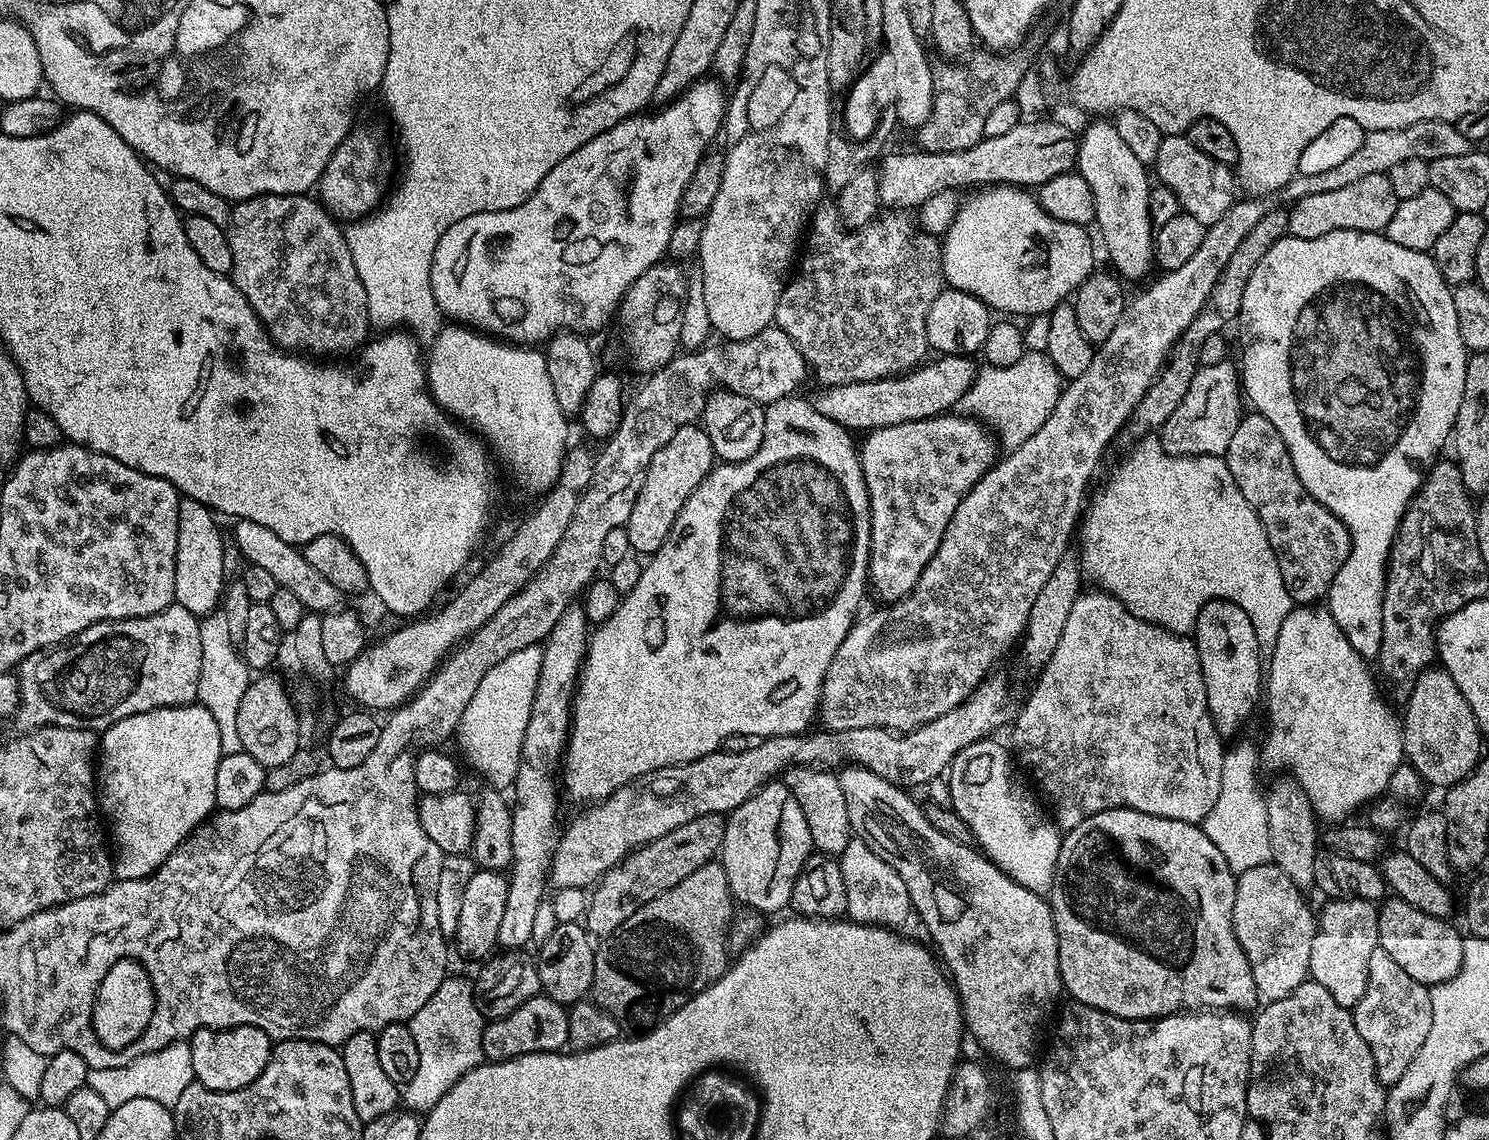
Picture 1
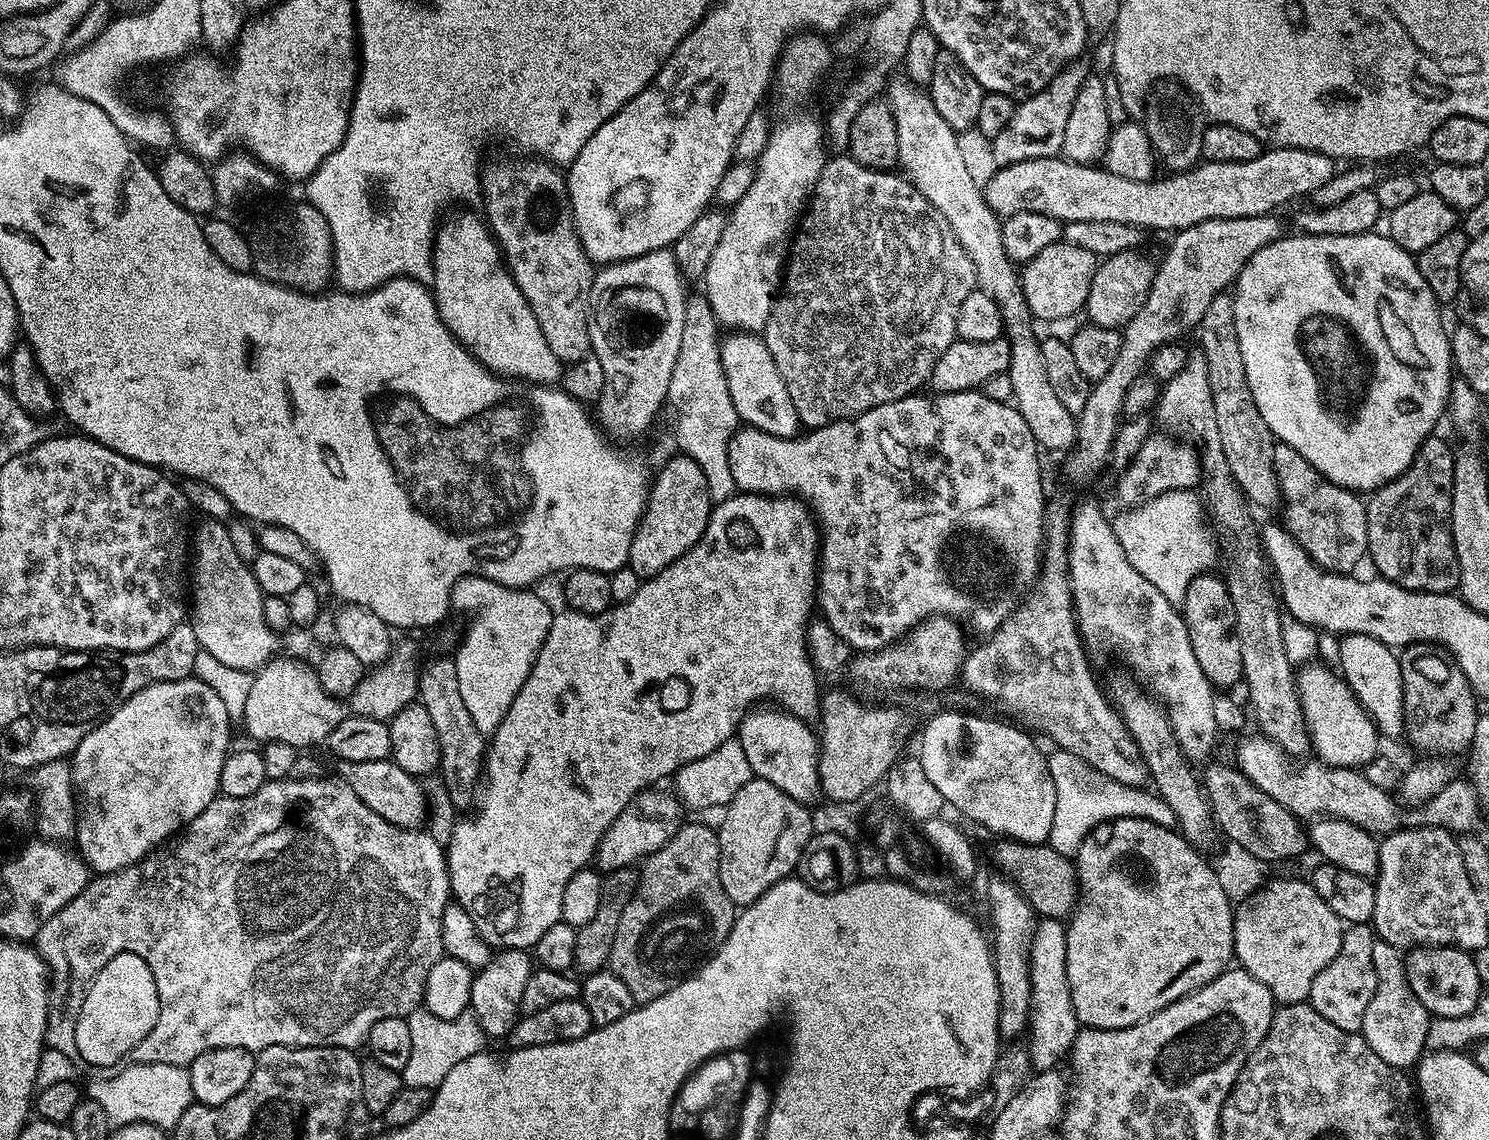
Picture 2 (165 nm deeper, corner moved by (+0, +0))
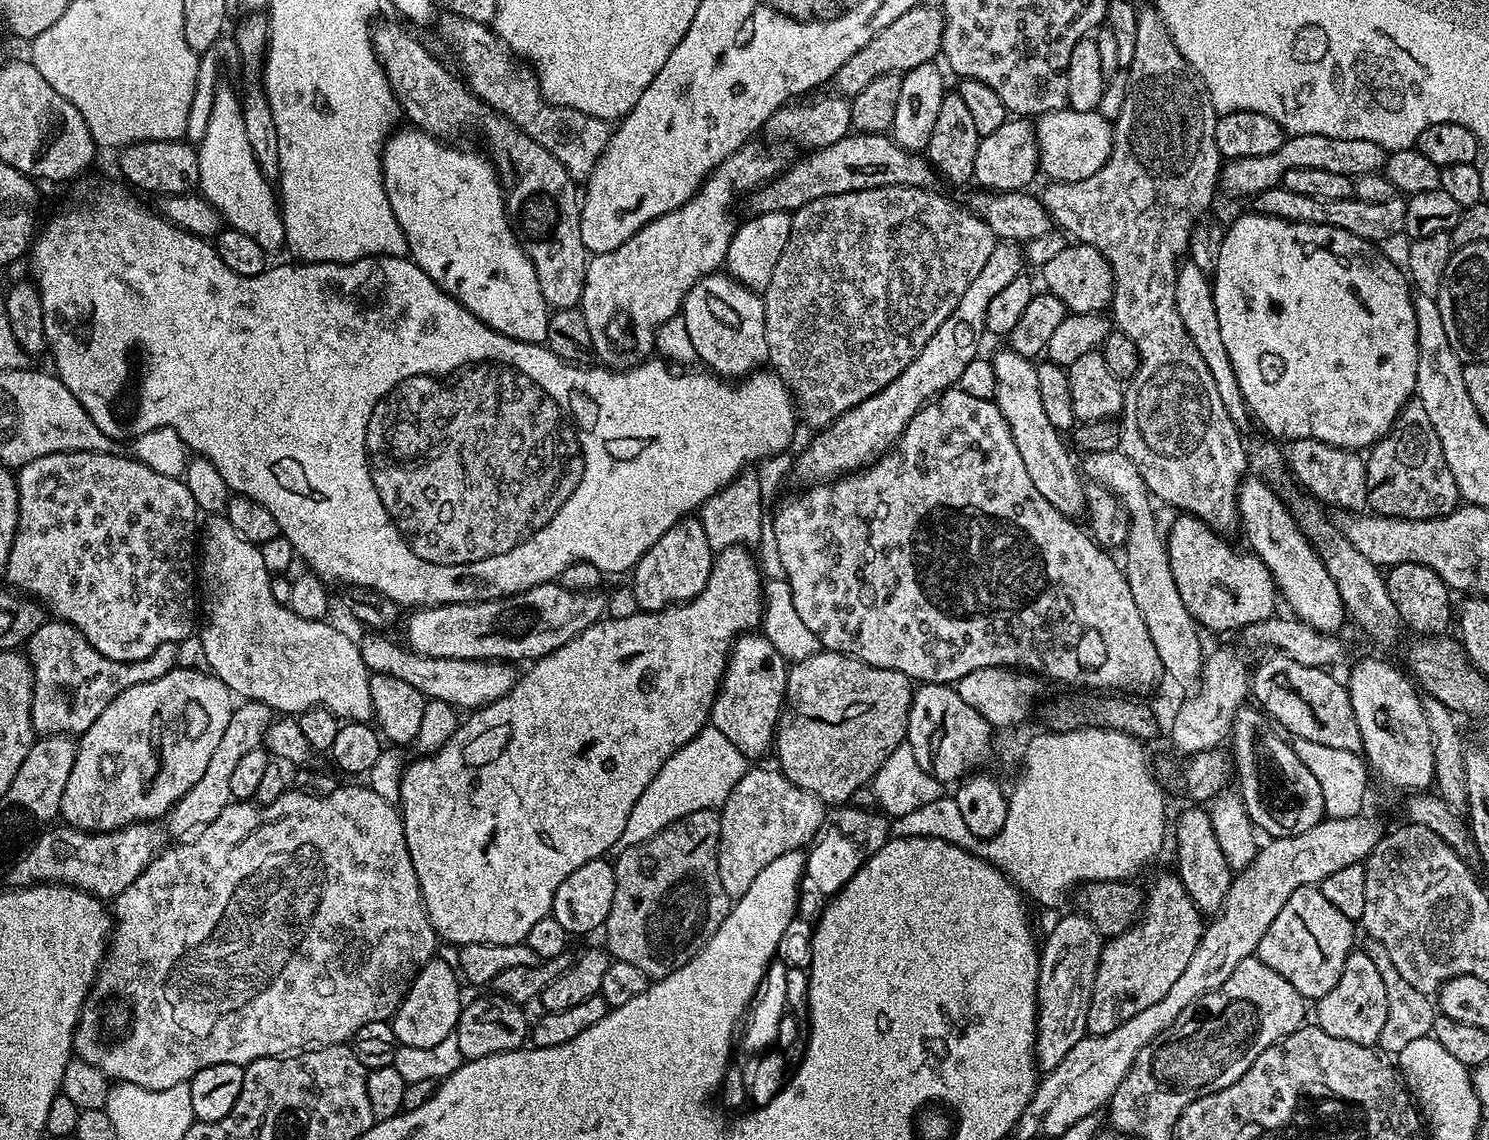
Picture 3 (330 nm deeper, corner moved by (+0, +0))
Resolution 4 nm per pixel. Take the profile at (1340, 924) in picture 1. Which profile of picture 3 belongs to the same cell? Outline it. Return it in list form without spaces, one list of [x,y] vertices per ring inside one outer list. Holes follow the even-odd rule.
[[[1353,950],[1346,958],[1346,966],[1342,966],[1342,978],[1321,1000],[1315,1001],[1315,1023],[1326,1034],[1334,1034],[1334,1038],[1346,1038],[1346,1042],[1379,1045],[1382,1025],[1386,1022],[1388,1003],[1386,1002],[1386,986],[1382,986],[1382,974],[1370,962],[1367,951]]]

